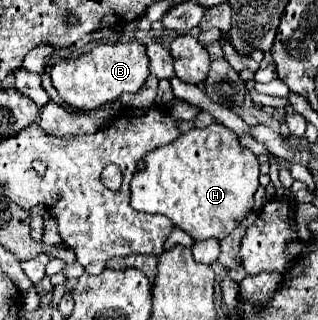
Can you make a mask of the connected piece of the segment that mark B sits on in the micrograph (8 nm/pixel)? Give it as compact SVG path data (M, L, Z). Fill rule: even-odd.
M140 41L100 43L80 57L62 57L50 69L50 79L60 99L76 109L96 109L122 93L136 93L148 77L148 55Z

